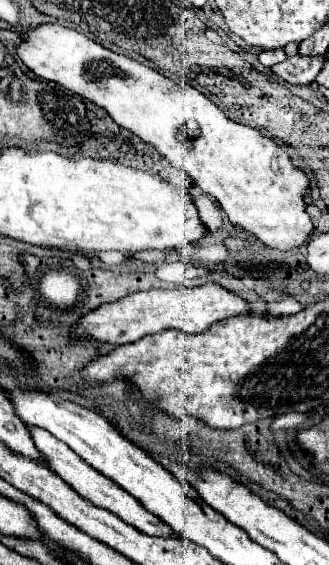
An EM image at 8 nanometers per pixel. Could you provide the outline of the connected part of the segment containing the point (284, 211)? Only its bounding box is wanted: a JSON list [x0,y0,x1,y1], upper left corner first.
[17,23,313,251]

